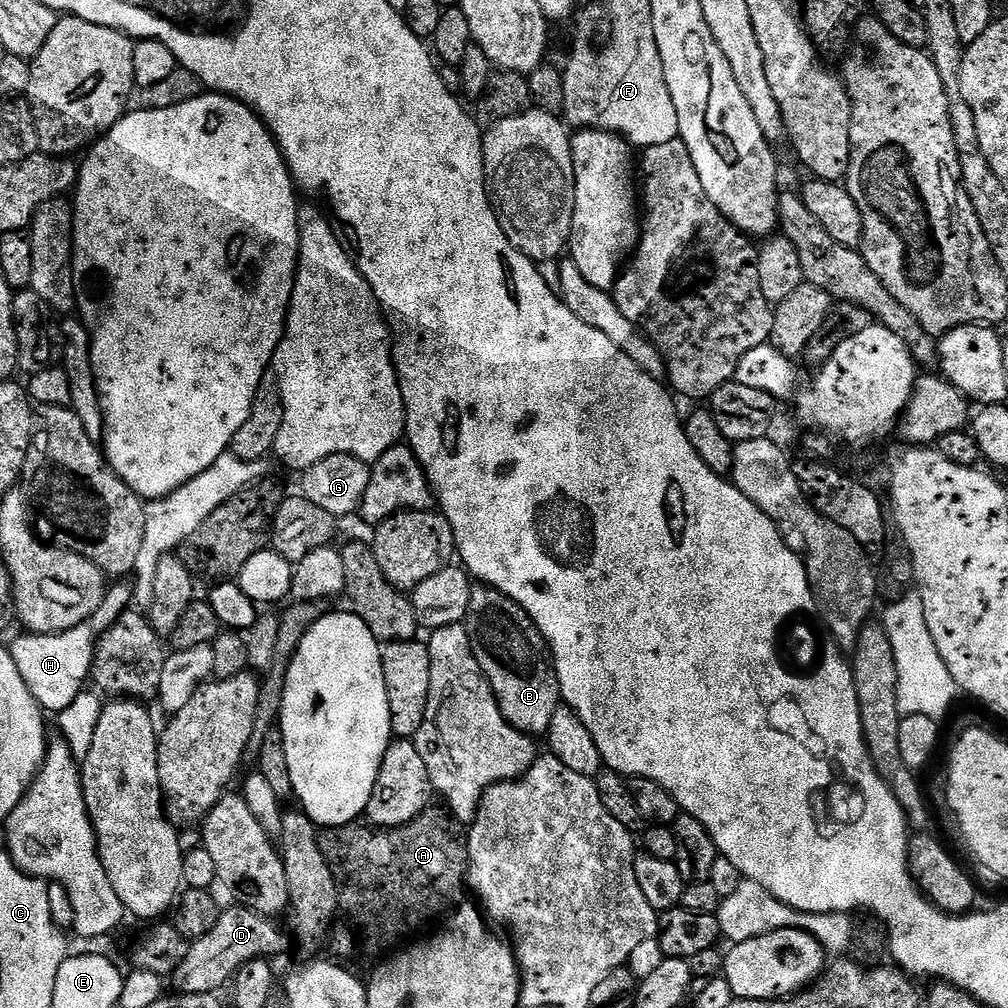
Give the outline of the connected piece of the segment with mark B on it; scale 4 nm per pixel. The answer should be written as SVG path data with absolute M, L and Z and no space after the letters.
M487 586L473 587L466 627L470 634L470 646L474 650L474 658L478 658L478 666L482 674L490 682L492 693L500 707L500 713L526 736L540 738L550 726L550 718L554 718L554 710L561 707L560 683L556 677L556 669L552 667L548 644L544 635L534 626L534 622L526 614L520 604L515 604L506 594L496 588Z

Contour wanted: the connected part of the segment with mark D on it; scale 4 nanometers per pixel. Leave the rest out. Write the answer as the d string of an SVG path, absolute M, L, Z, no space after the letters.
M243 906L224 908L213 928L204 937L193 939L188 945L182 966L172 973L170 984L177 993L185 996L203 996L219 993L219 988L235 977L236 971L246 962L280 956L290 944L290 936L276 925L275 919L263 916Z

